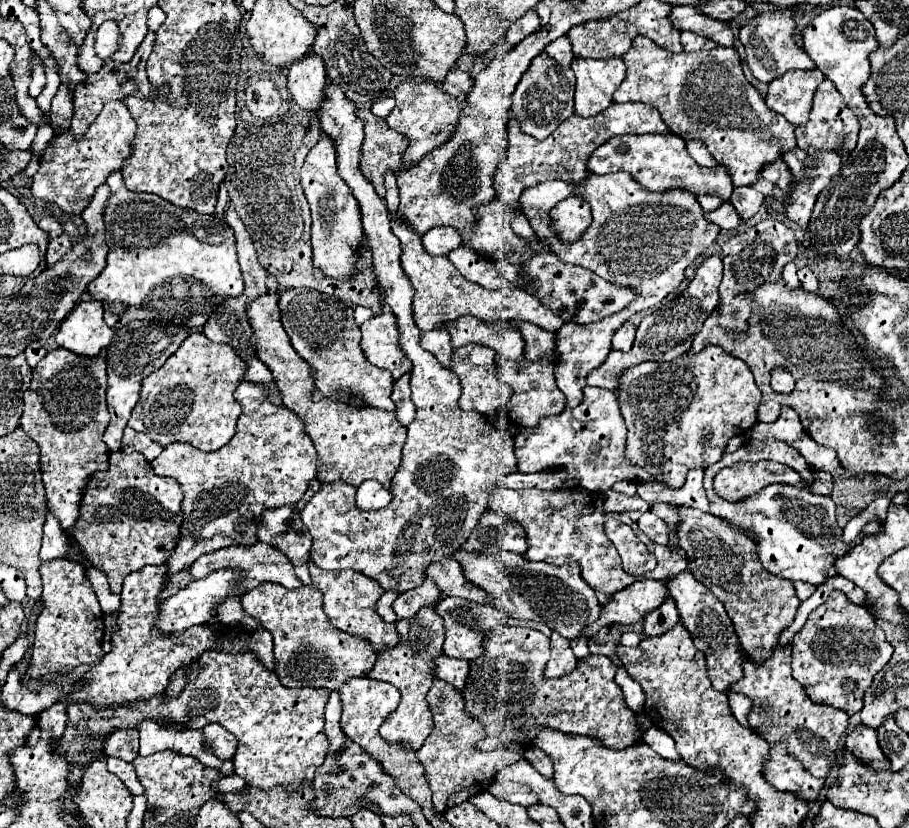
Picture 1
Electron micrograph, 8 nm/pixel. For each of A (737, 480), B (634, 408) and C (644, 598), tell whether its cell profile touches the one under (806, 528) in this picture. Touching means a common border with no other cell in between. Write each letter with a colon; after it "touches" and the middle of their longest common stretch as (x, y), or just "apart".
A: touches (759, 489)
B: touches (715, 462)
C: apart

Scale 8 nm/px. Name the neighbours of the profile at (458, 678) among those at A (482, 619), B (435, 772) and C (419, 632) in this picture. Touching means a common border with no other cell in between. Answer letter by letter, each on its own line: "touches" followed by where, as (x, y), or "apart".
A: touches (455, 657)
B: touches (449, 683)
C: touches (434, 664)

